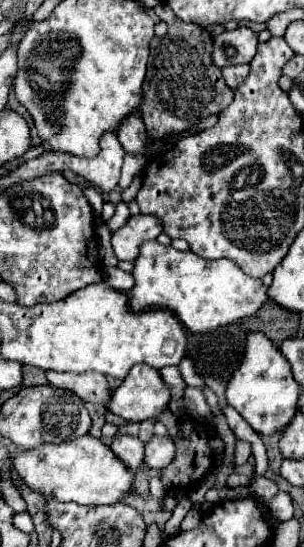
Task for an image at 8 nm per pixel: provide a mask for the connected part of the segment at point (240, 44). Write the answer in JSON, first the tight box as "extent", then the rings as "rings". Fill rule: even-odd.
{"extent":[212,27,258,67],"rings":[[[238,27],[232,31],[224,31],[218,37],[214,37],[212,63],[216,67],[250,63],[252,57],[256,55],[256,47],[258,47],[258,33],[254,33],[252,29]]]}

